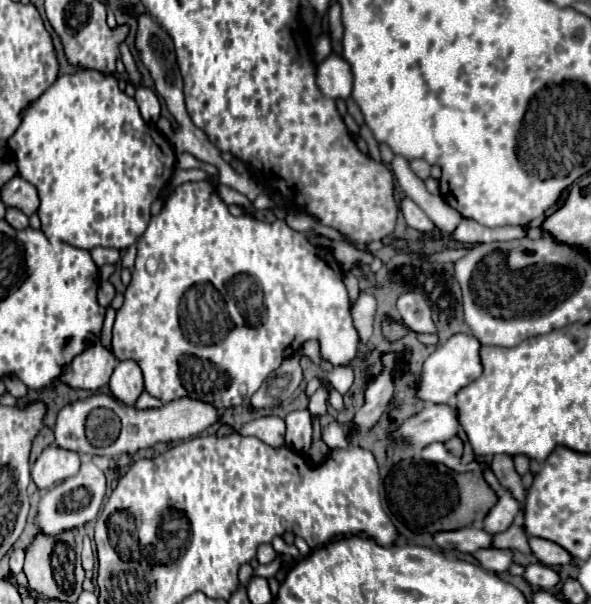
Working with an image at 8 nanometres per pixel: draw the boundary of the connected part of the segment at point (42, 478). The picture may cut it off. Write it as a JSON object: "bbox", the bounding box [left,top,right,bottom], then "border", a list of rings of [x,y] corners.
{"bbox":[32,445,80,489],"border":[[[50,445],[32,465],[32,481],[38,489],[50,489],[52,485],[76,475],[80,469],[80,455],[74,451]]]}

